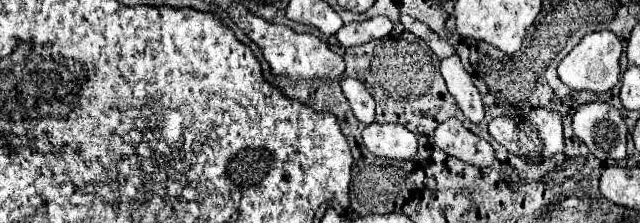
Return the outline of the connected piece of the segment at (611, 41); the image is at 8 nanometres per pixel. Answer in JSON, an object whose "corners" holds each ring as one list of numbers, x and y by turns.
{"corners":[[597,31,585,35,579,45,571,49,571,53,559,63,557,73,559,79,571,87,573,91,593,91,605,93,613,89,619,81,619,55,621,55,621,41,611,31]]}

